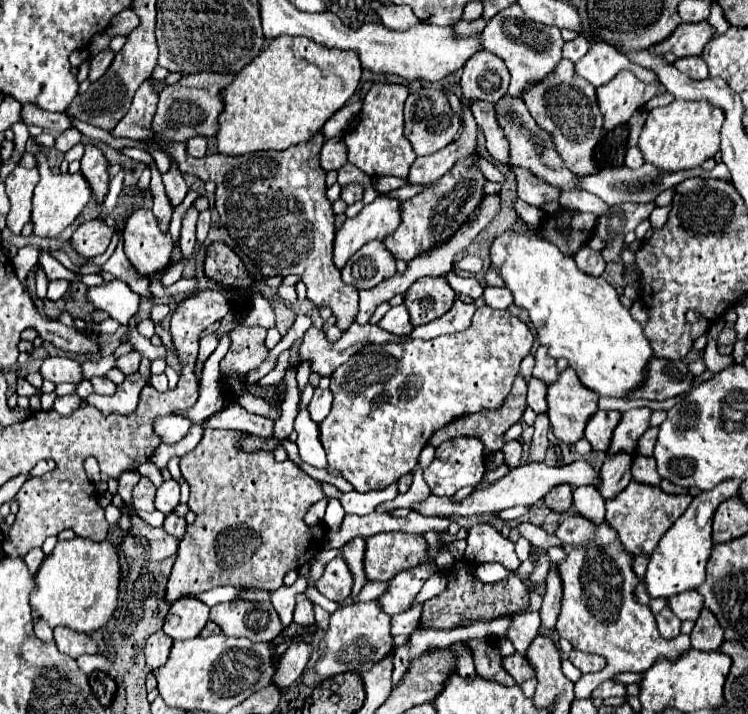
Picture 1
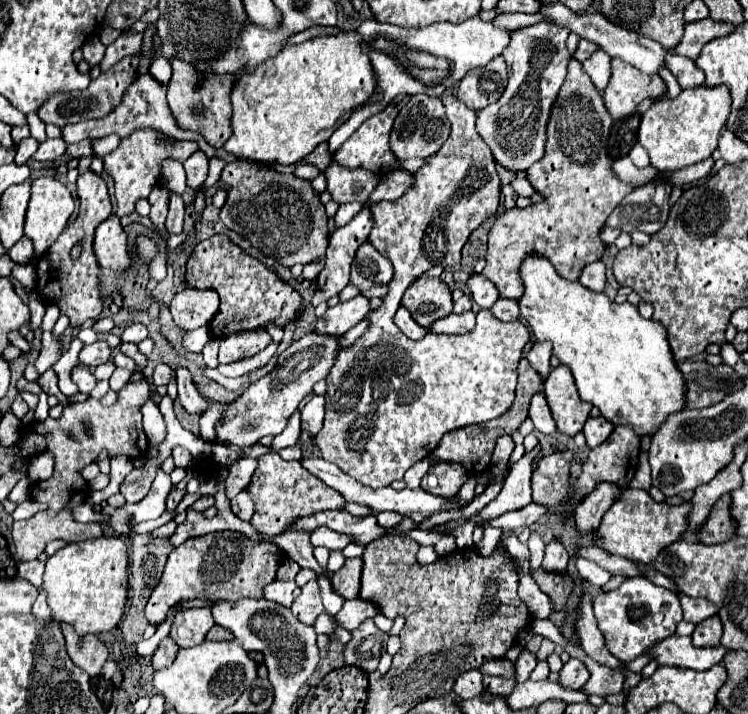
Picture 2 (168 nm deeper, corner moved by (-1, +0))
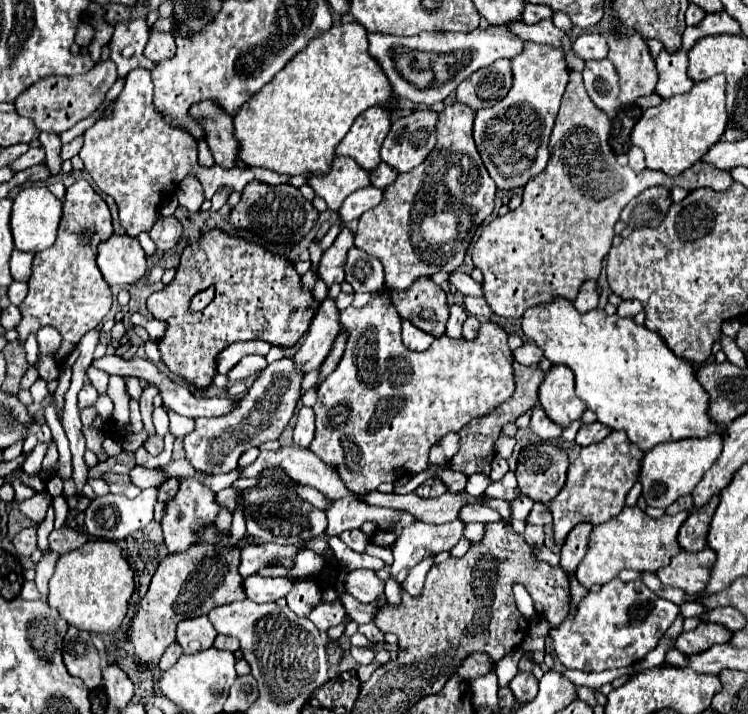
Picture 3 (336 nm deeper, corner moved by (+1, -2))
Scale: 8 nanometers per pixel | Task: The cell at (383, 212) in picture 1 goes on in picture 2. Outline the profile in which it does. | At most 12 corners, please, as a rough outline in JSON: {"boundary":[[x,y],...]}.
{"boundary":[[364,206],[332,232],[314,302],[336,296],[350,282],[358,246],[372,216]]}

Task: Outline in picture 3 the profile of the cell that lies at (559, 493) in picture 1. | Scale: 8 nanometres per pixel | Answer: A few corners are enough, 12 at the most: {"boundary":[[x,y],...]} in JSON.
{"boundary":[[550,444],[520,452],[518,490],[550,504],[566,482],[568,454]]}

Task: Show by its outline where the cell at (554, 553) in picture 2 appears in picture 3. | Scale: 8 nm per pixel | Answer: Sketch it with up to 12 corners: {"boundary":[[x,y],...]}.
{"boundary":[[620,430],[580,450],[550,504],[554,542],[626,506],[642,450]]}

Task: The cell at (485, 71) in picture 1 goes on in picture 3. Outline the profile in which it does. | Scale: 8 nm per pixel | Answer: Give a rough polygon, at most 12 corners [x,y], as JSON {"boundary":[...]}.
{"boundary":[[508,60],[466,78],[458,102],[474,112],[500,102],[512,86]]}

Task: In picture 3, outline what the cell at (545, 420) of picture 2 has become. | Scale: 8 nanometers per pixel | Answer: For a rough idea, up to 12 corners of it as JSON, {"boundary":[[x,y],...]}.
{"boundary":[[532,408],[530,428],[542,438],[562,436],[562,428],[554,424],[542,410]]}

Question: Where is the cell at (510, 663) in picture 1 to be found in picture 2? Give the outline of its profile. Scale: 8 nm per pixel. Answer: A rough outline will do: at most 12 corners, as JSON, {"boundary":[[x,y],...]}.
{"boundary":[[506,658],[488,660],[478,670],[490,676],[514,678]]}

